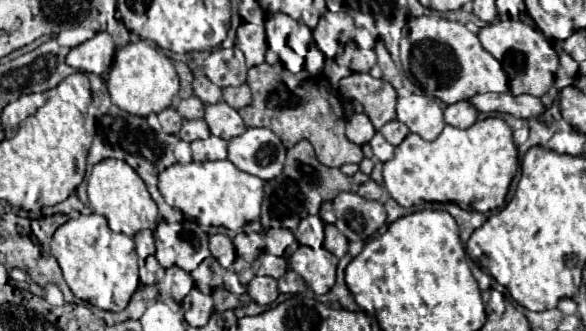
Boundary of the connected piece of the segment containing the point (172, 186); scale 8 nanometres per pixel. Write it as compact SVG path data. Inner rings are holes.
M230 160L190 164L176 162L158 176L158 190L170 206L196 218L202 226L224 226L228 230L238 230L260 218L264 180L238 170Z

